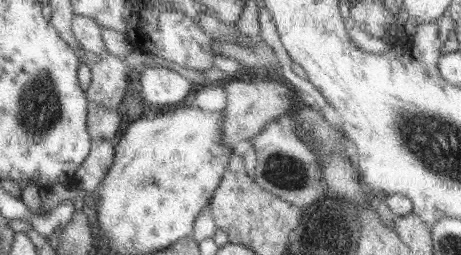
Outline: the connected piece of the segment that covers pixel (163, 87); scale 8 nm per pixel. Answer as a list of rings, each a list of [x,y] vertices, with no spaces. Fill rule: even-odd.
[[[148,65],[140,69],[140,72],[140,85],[142,85],[142,88],[139,92],[146,103],[160,105],[160,107],[170,107],[170,105],[176,107],[182,105],[190,91],[192,91],[192,82],[174,70],[160,65]]]

